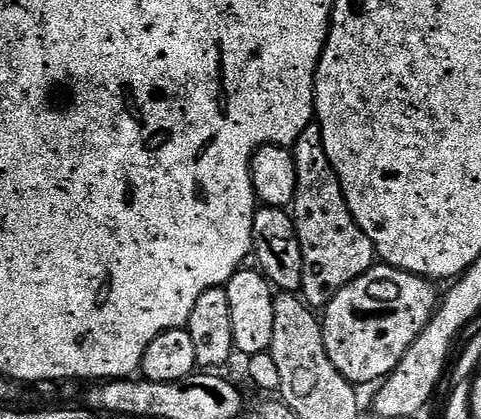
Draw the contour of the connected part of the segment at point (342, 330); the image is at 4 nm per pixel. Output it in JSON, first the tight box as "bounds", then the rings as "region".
{"bounds":[322,265,438,385],"region":[[[373,265],[346,289],[342,289],[322,311],[324,344],[330,361],[354,385],[383,380],[396,370],[438,306],[438,291],[431,282],[409,271]]]}

